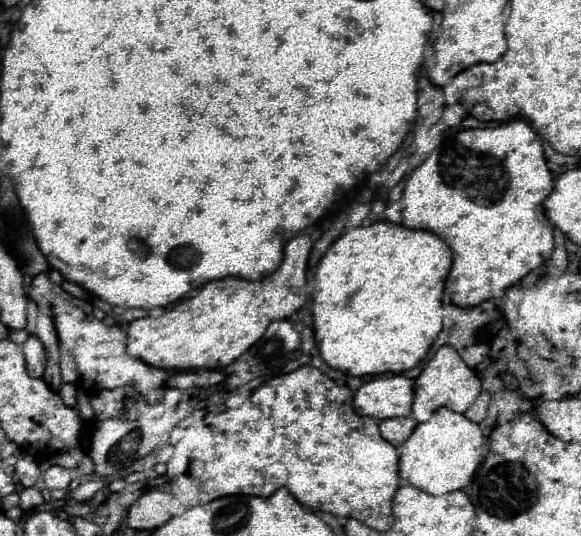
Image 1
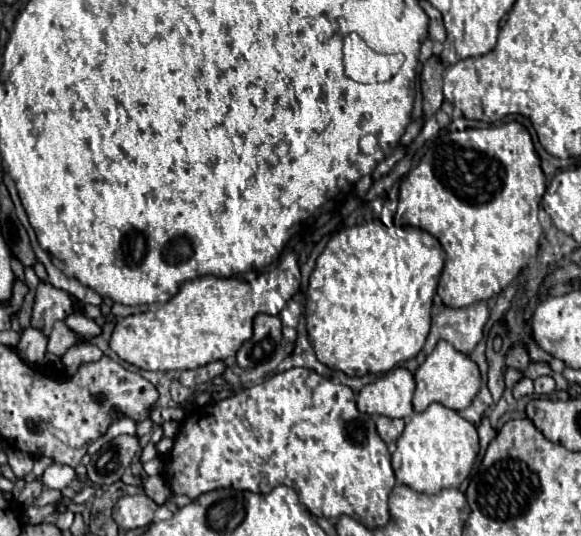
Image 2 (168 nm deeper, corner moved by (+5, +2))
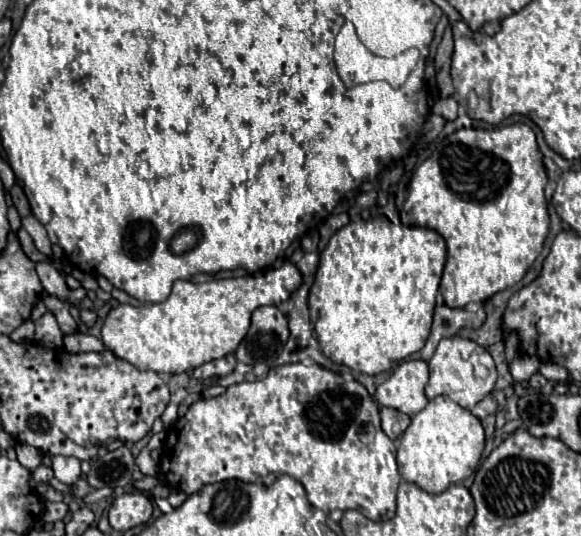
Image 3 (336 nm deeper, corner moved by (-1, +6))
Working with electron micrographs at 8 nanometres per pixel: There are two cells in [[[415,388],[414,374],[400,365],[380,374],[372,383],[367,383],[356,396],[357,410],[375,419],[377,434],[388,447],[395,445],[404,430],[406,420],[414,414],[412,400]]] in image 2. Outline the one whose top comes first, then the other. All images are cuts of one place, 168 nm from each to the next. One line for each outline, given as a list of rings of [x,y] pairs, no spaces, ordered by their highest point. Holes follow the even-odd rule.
[[[401,365],[397,366],[380,374],[359,391],[357,410],[374,419],[383,416],[407,420],[414,414],[412,400],[415,388],[414,374]]]
[[[376,417],[376,431],[381,437],[381,440],[391,447],[395,445],[398,437],[401,436],[404,426],[406,425],[406,419],[404,418],[390,418],[390,417]]]

